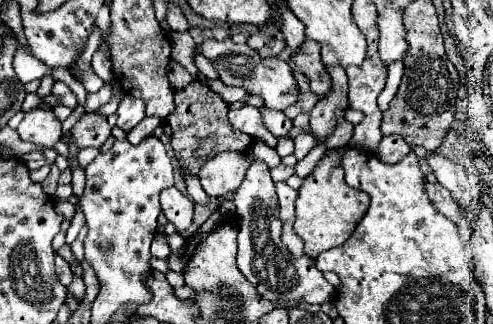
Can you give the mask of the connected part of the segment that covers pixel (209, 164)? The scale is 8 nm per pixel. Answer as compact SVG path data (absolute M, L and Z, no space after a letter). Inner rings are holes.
M224 150L202 164L198 178L206 194L218 198L224 196L226 192L234 192L240 186L248 166L250 156L246 152Z

